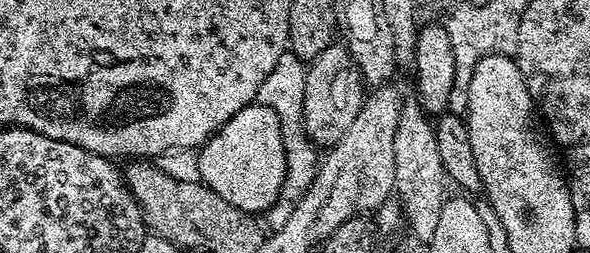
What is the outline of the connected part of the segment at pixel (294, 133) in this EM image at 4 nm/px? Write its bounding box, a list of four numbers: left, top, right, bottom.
[258,59,321,230]

